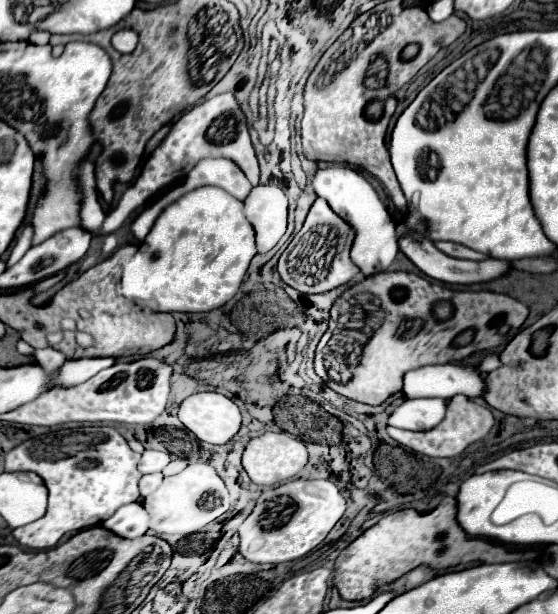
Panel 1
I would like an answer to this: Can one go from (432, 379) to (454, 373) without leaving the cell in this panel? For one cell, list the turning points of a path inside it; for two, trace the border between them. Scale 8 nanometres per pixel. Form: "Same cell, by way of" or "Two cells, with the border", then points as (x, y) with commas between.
Same cell, by way of (444, 373)

